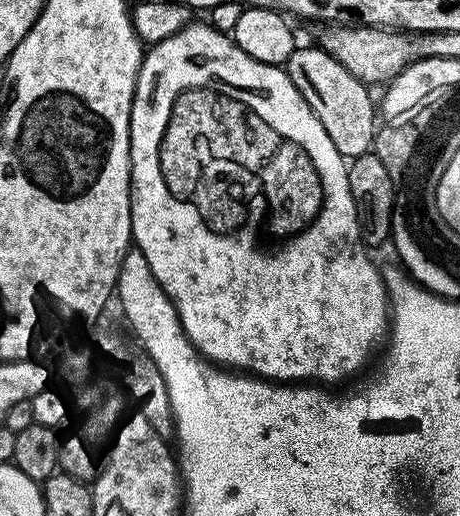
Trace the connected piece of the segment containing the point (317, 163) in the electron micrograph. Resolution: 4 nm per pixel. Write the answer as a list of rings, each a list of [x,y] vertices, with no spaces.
[[[209,23],[186,25],[176,35],[172,35],[172,39],[164,39],[145,50],[142,66],[138,72],[138,82],[134,88],[134,102],[132,103],[132,115],[130,116],[130,232],[133,244],[144,255],[144,259],[148,259],[148,267],[152,271],[152,275],[158,280],[160,287],[176,307],[178,318],[182,324],[182,332],[186,334],[186,338],[195,345],[207,361],[219,367],[225,367],[227,370],[241,371],[267,381],[325,383],[327,386],[334,387],[337,386],[337,381],[342,381],[345,377],[356,376],[369,363],[370,356],[377,349],[379,352],[383,348],[390,332],[390,294],[386,292],[386,283],[380,269],[378,273],[373,259],[366,254],[368,249],[363,242],[362,232],[358,230],[356,207],[352,199],[352,191],[348,187],[347,168],[347,158],[342,157],[340,151],[336,151],[332,139],[328,139],[328,131],[324,131],[324,127],[321,125],[320,119],[316,119],[312,107],[308,107],[308,103],[304,103],[304,95],[300,95],[300,91],[296,91],[296,83],[292,83],[292,79],[287,75],[285,68],[260,63],[256,59],[252,59],[252,55],[245,53],[227,34],[216,31]]]

